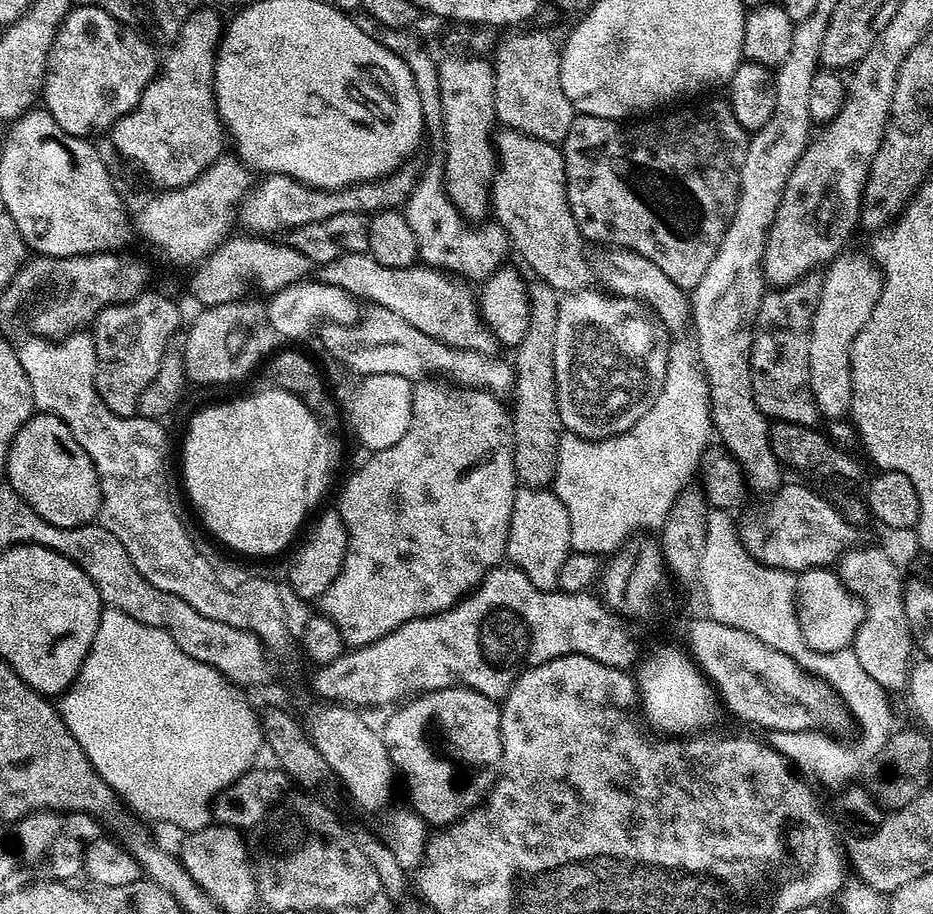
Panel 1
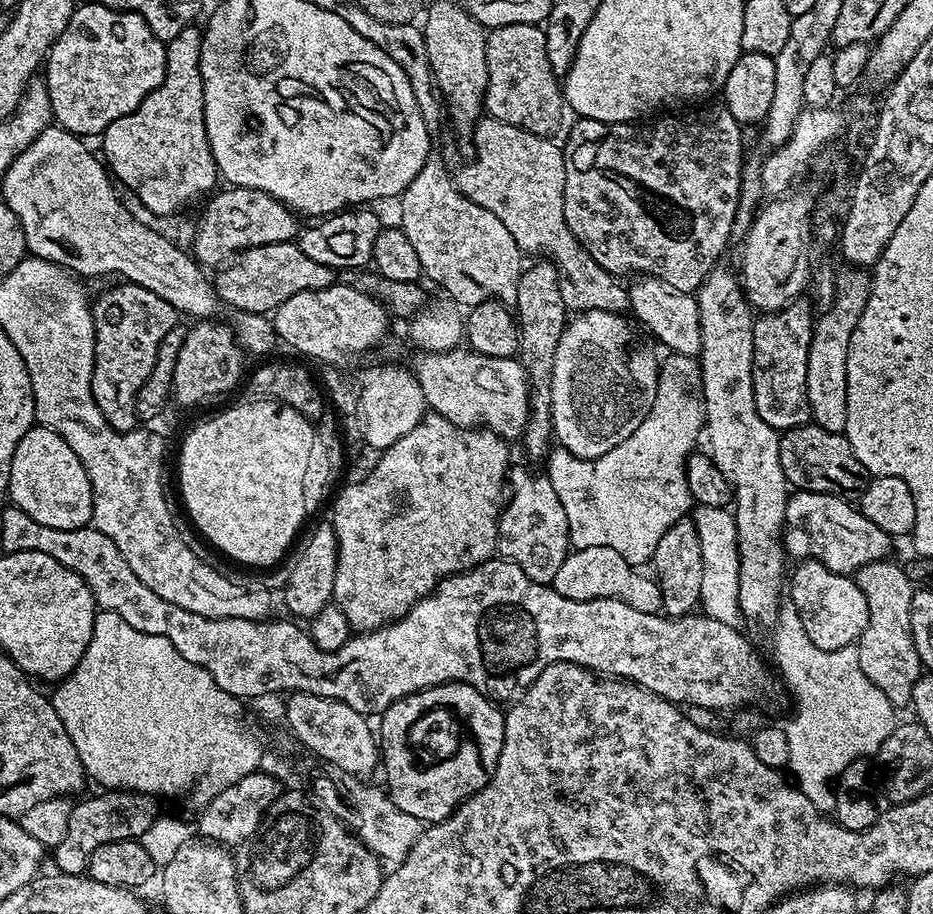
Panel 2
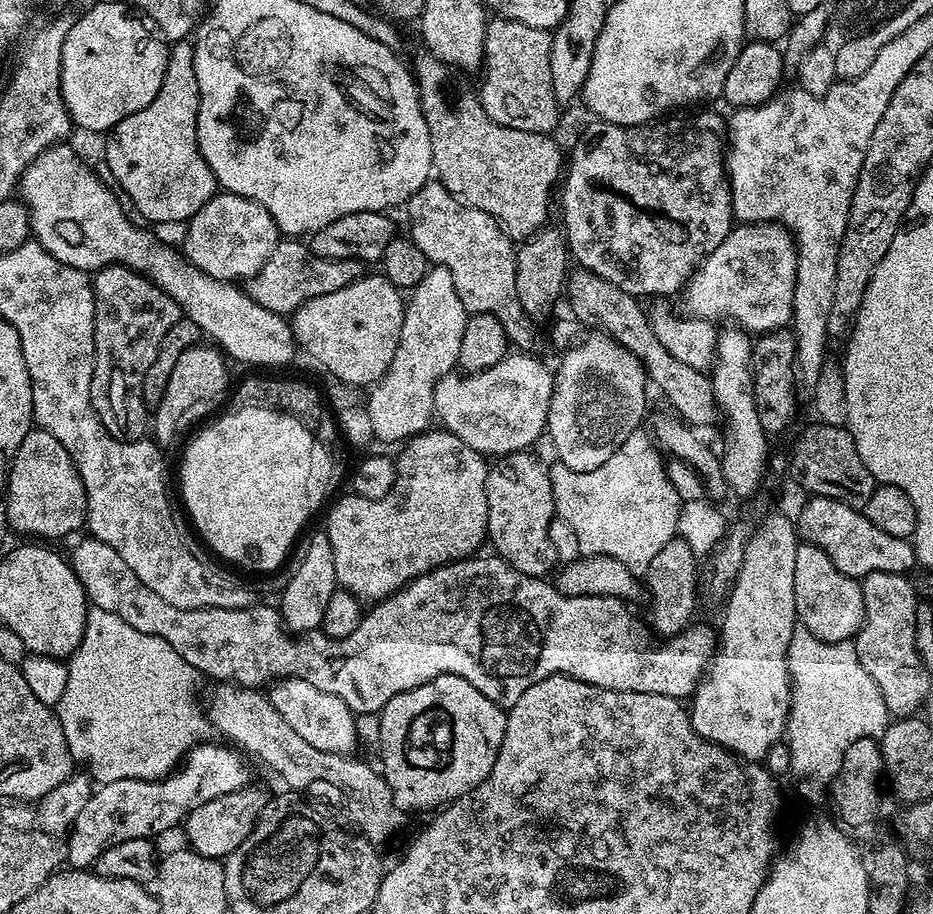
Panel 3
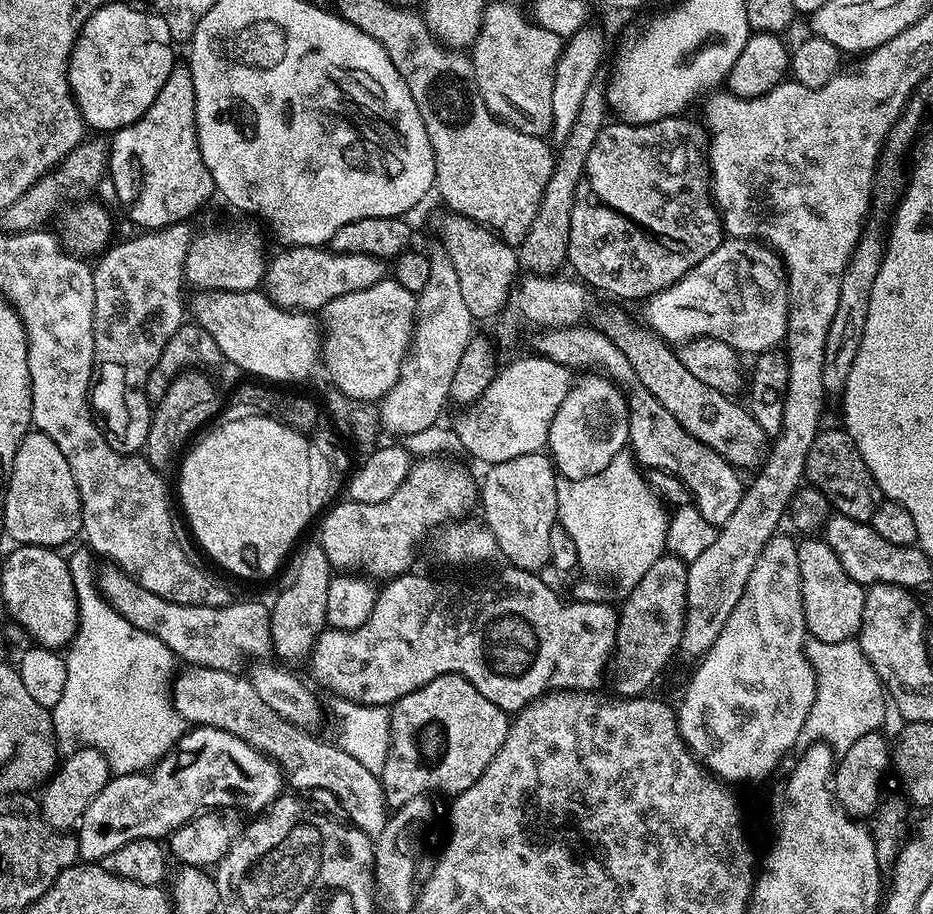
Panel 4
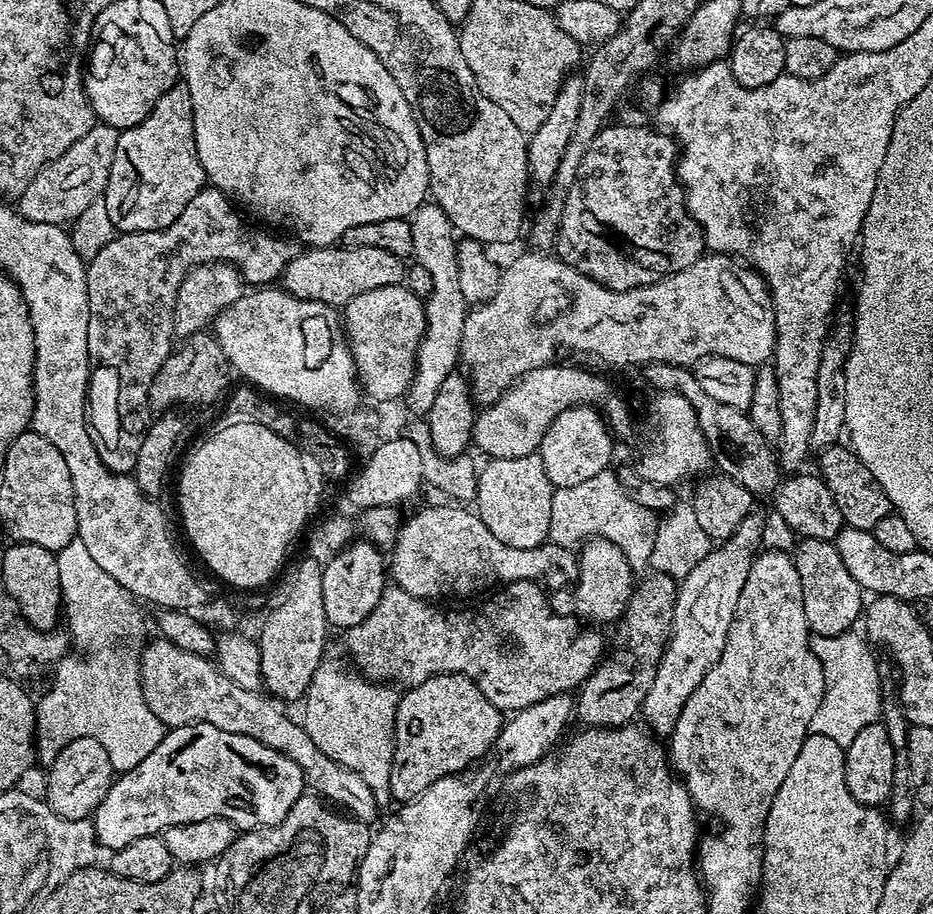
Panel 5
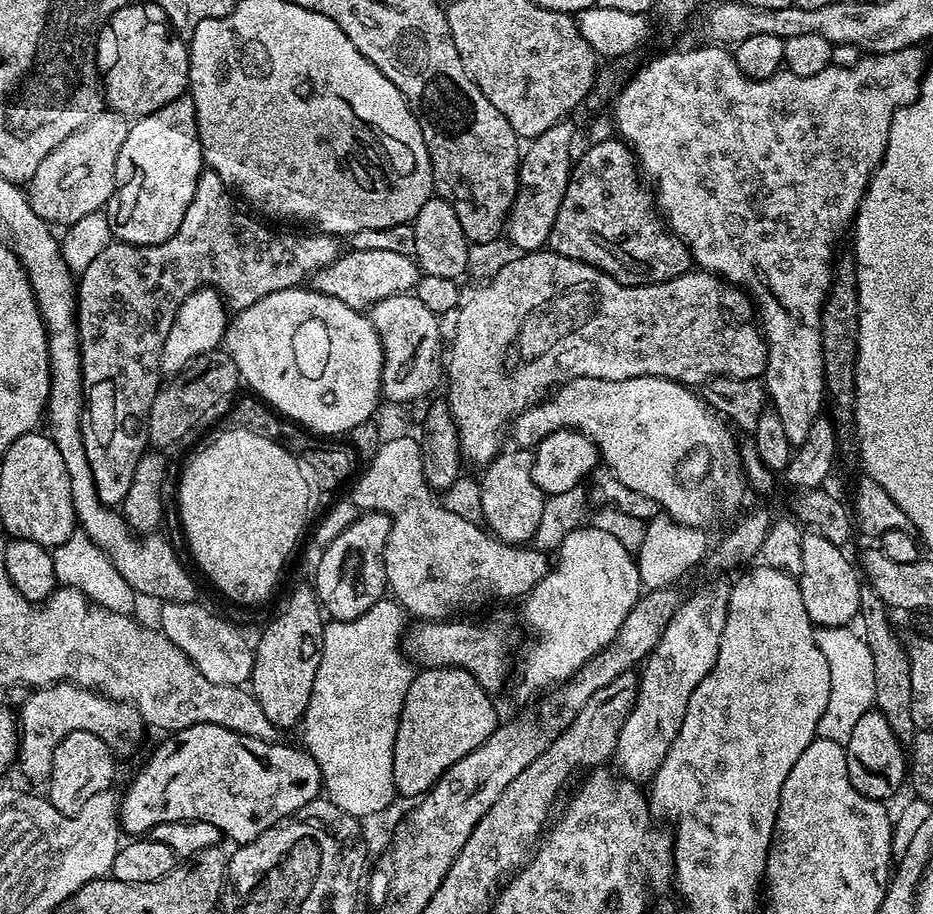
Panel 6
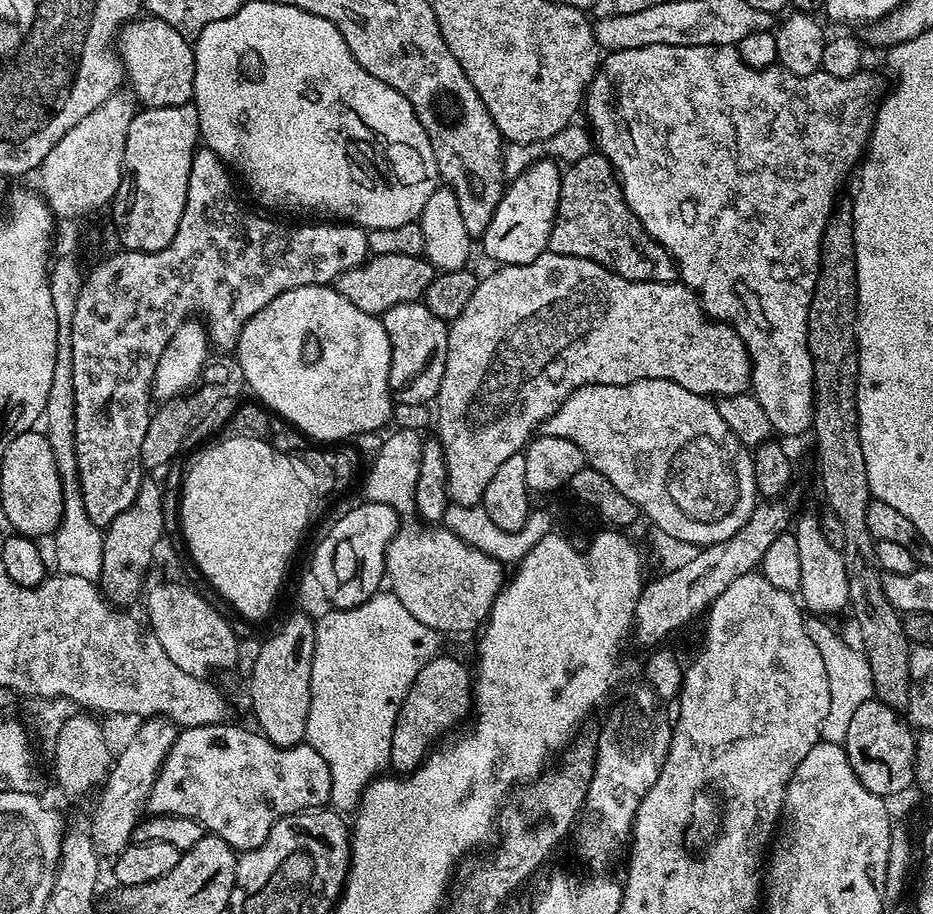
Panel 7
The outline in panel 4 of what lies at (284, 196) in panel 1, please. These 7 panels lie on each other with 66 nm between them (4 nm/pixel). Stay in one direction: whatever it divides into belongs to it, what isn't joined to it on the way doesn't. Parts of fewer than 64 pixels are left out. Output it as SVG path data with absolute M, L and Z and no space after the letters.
M212 228L209 232L193 235L192 243L188 246L188 253L186 254L186 262L184 263L184 279L190 285L193 284L193 289L203 290L206 292L255 292L263 285L264 269L266 267L266 255L260 249L260 240L256 237L256 232L252 228L236 228L233 232L219 232L218 229Z

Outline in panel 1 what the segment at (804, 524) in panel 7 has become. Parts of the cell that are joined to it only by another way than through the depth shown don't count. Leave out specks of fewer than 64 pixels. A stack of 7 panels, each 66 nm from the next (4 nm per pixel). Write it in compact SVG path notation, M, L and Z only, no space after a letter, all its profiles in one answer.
M807 568L796 577L796 613L802 628L802 638L806 638L808 645L816 652L834 654L843 648L851 648L856 638L856 631L860 629L864 621L864 604L852 593L847 592L844 583L840 581L835 571L828 568Z

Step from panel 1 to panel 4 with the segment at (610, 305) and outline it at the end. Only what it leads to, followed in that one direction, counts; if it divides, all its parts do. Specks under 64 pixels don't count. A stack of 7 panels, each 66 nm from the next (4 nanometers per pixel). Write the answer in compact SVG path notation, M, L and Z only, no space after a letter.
M580 374L573 379L571 390L562 398L562 406L558 406L558 414L554 414L554 422L550 422L546 445L563 479L590 478L606 470L612 459L625 451L629 443L628 401L619 385L603 374Z

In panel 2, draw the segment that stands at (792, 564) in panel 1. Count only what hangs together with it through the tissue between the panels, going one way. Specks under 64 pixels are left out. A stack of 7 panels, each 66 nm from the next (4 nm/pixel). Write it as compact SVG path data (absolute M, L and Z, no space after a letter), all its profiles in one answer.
M793 491L788 498L788 519L784 526L783 534L784 550L793 561L817 560L822 562L830 570L834 570L843 576L852 576L862 566L866 566L875 560L887 560L893 554L893 537L886 534L886 530L874 526L866 514L862 514L855 503L849 502L843 496L826 494L825 492Z

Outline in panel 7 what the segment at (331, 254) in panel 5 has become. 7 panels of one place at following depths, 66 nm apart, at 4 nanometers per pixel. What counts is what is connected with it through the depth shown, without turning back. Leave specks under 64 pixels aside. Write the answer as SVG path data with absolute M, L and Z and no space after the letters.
M382 254L381 256L369 255L363 264L356 268L346 270L336 281L334 287L346 302L354 302L358 310L371 316L383 317L386 310L399 304L417 302L423 297L424 291L434 282L438 269L423 255L411 256L410 254Z

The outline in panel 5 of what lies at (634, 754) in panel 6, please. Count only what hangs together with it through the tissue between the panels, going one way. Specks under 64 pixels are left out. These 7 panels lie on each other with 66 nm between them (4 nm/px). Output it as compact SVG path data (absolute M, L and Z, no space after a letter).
M751 511L728 539L709 550L706 558L702 558L702 562L679 581L672 633L664 645L664 653L642 709L643 723L657 737L671 737L682 714L682 706L686 706L690 694L698 690L702 678L706 678L718 658L722 658L734 622L734 610L738 610L738 597L742 594L742 586L746 586L750 566L762 548L764 516L758 512Z

